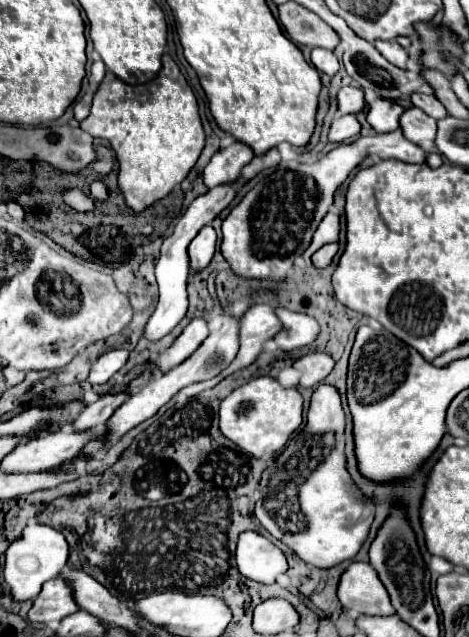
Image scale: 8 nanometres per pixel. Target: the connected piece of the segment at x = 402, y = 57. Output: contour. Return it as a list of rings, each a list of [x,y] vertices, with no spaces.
[[[391,39],[391,41],[377,41],[375,43],[375,47],[377,47],[377,51],[389,61],[389,63],[393,63],[395,67],[399,67],[399,69],[407,69],[407,59],[409,59],[409,55],[407,55],[407,51],[395,41],[395,39]]]

